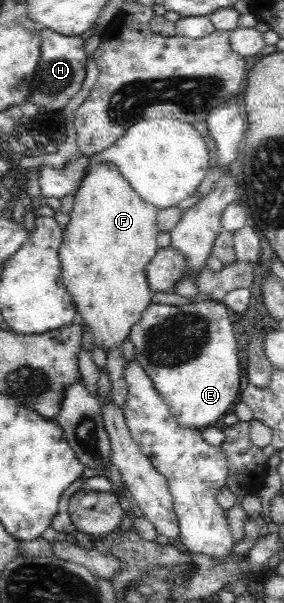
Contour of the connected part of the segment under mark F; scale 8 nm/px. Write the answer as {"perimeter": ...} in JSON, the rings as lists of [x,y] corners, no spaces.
{"perimeter":[[[104,162],[94,163],[87,169],[87,175],[75,191],[75,198],[59,249],[62,283],[72,295],[78,315],[82,315],[82,319],[92,327],[96,345],[110,351],[116,345],[120,347],[129,337],[130,329],[152,302],[153,293],[147,282],[146,268],[159,248],[156,244],[160,232],[156,225],[158,209],[141,199],[118,168]]]}

